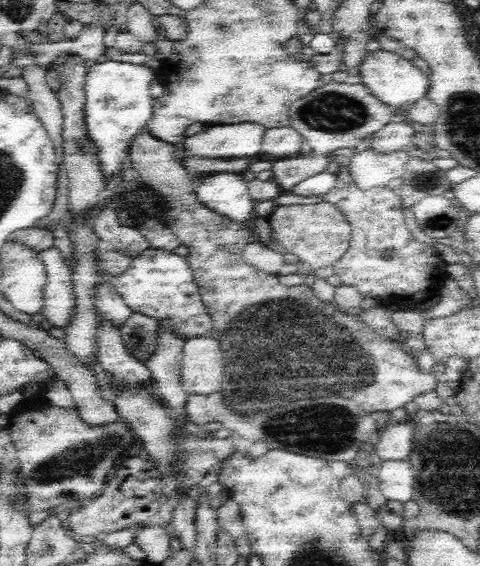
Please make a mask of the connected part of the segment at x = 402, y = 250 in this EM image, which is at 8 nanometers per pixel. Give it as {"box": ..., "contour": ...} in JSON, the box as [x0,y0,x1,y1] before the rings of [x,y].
{"box":[323,149,449,303],"contour":[[[360,149],[338,150],[333,154],[336,162],[342,166],[342,173],[337,175],[335,187],[323,198],[323,201],[334,205],[346,217],[350,223],[350,241],[346,253],[332,266],[334,275],[340,278],[342,286],[352,286],[365,297],[379,298],[385,302],[390,299],[406,299],[406,301],[418,301],[424,303],[426,300],[438,295],[439,290],[448,279],[445,268],[449,259],[439,258],[436,249],[424,243],[424,240],[416,240],[412,237],[408,226],[406,226],[401,198],[397,191],[389,188],[378,187],[376,189],[362,191],[354,184],[349,173],[350,159]]]}

